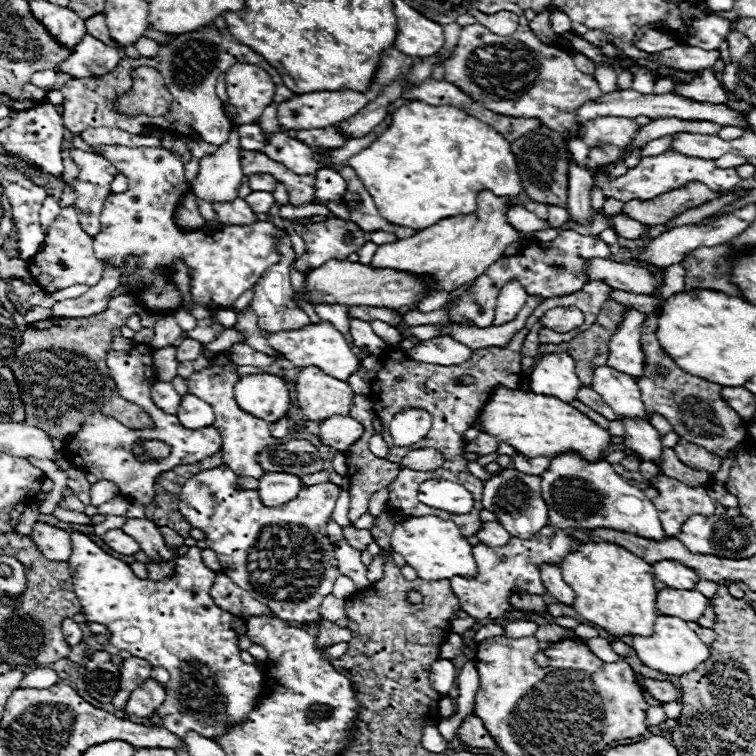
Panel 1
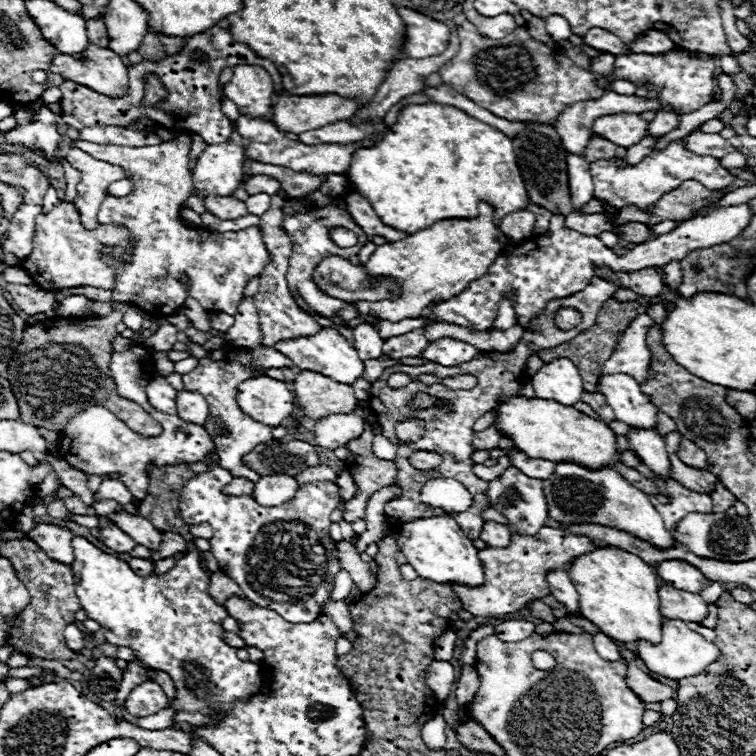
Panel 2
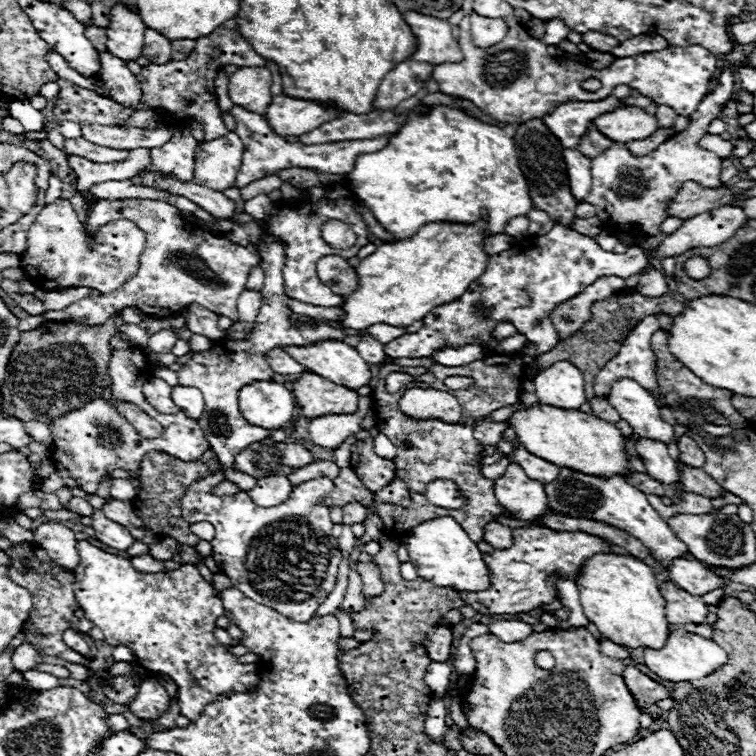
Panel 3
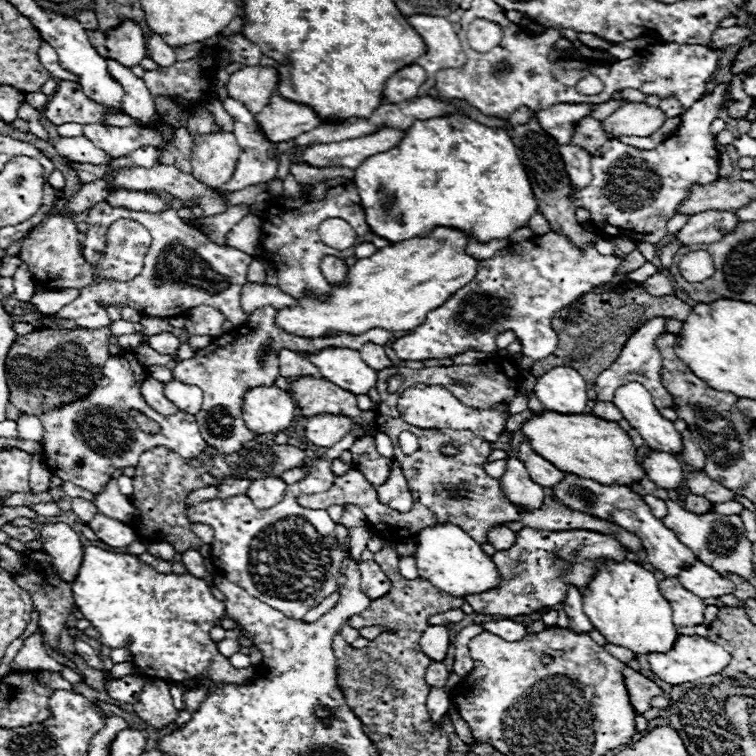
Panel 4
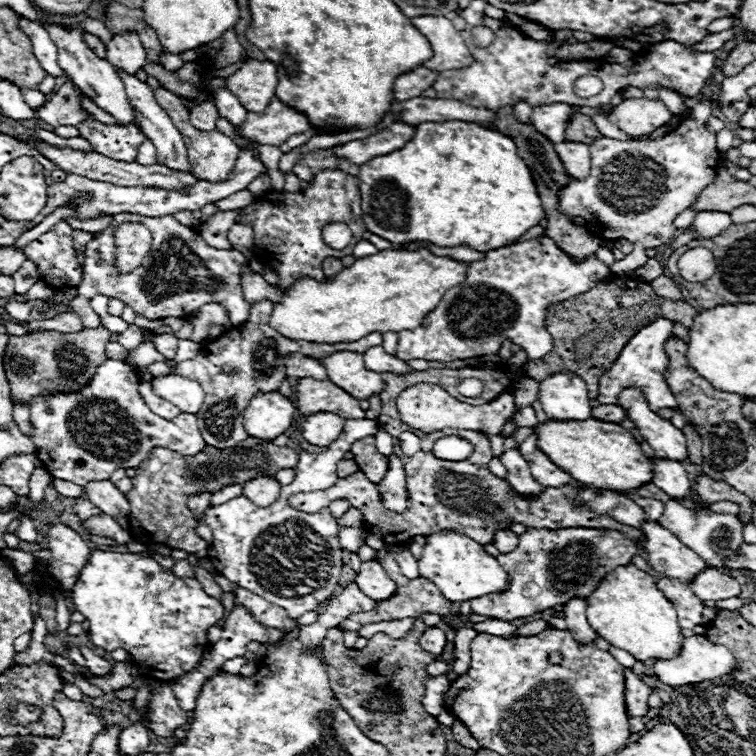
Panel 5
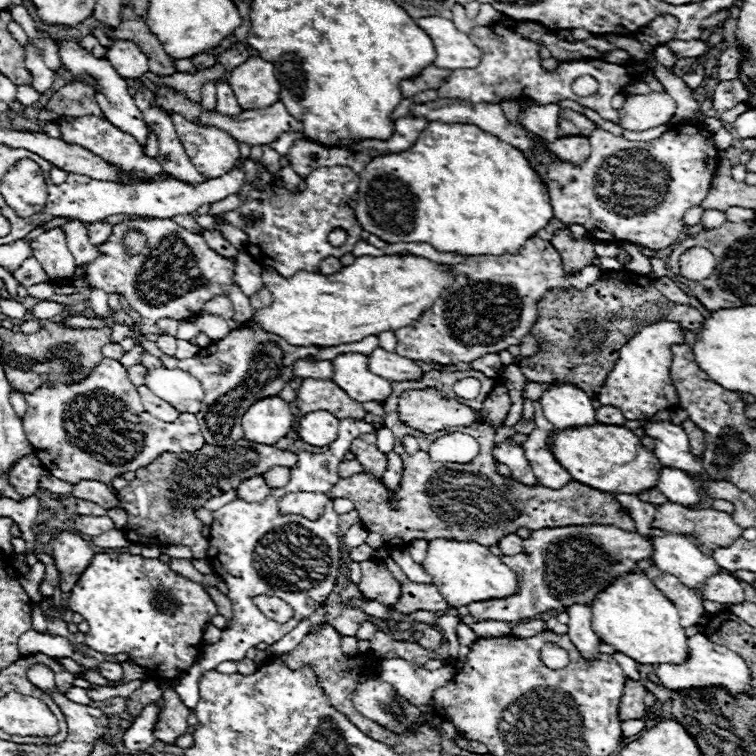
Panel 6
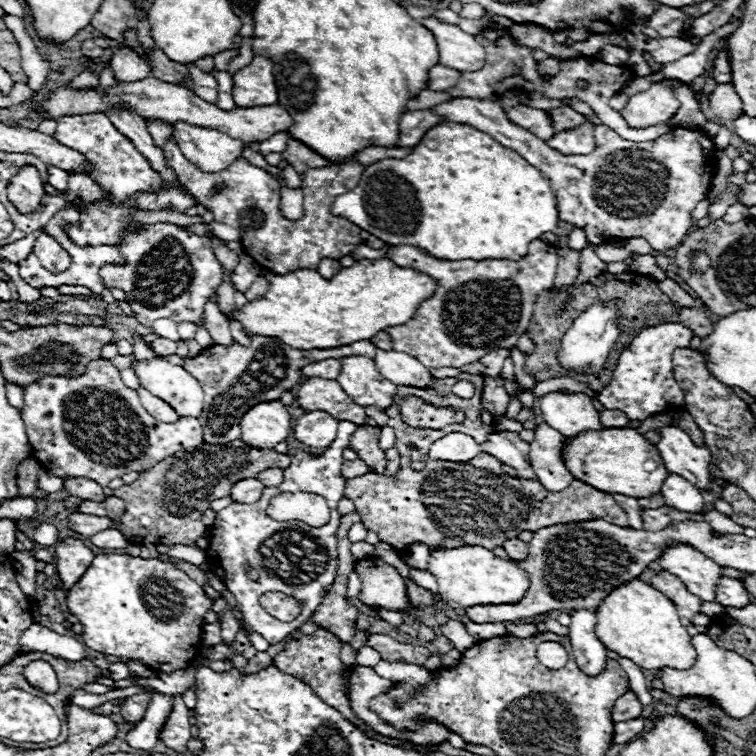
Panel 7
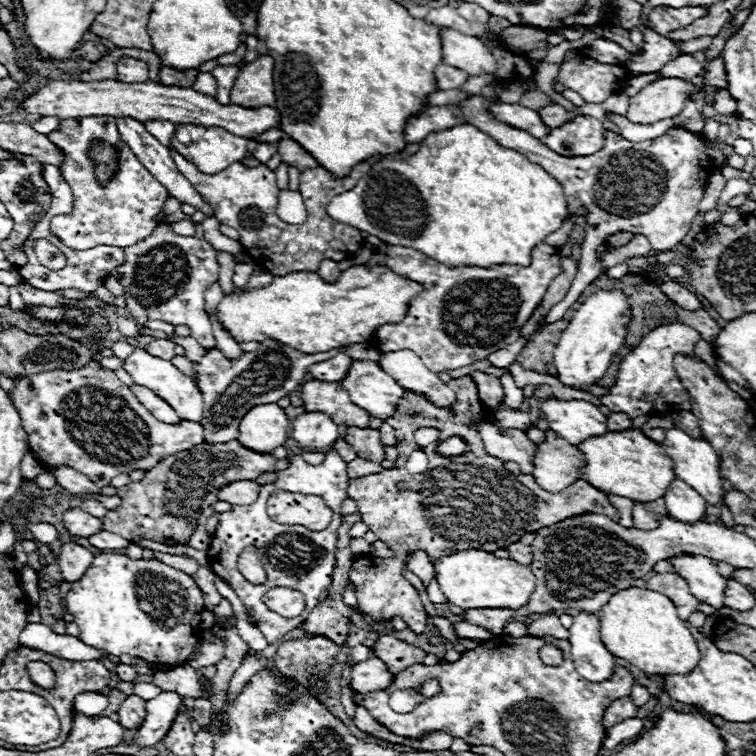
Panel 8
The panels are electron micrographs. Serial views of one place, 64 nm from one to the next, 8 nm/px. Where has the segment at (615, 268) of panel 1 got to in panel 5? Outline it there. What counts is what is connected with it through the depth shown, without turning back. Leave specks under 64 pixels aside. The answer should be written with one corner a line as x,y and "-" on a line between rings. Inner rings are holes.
658,276
652,280
652,290
656,290
656,294
664,296
664,298
672,298
672,300
684,300
682,292
676,288
676,284
666,278
666,276

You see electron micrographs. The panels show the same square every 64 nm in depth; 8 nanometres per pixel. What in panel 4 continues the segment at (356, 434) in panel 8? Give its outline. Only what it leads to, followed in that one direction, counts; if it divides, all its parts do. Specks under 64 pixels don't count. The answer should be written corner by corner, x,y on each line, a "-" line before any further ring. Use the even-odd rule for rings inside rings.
372,438
356,440
350,446
350,452
352,452
352,466
364,474
364,478
372,484
372,488
382,486
388,480
392,470
392,460
376,452

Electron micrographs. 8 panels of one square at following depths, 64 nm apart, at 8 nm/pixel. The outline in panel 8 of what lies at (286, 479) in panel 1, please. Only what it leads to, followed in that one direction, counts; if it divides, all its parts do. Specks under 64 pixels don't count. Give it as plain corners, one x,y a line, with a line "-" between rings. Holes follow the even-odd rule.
240,480
224,486
218,494
218,500
226,500
230,504
252,504
260,494
260,484
254,480

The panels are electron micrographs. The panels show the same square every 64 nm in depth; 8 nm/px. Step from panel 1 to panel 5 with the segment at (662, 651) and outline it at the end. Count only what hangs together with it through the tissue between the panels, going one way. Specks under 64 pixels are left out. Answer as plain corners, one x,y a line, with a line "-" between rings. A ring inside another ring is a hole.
690,636
684,638
680,654
672,660
654,660
654,674
668,686
686,686
686,684
694,684
694,682
702,682
708,678
718,678
722,674
728,674
730,668
734,666
734,656
728,648
712,644
706,636

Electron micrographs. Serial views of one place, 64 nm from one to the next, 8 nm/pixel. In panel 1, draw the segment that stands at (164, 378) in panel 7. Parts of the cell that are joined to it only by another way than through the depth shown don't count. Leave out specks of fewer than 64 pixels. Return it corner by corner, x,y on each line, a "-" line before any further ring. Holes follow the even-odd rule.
188,394
182,398
180,402
180,410
178,410
178,420
182,426
188,426
190,430
194,428
204,428
204,426
212,426
214,422
214,412
212,406
206,404
204,400

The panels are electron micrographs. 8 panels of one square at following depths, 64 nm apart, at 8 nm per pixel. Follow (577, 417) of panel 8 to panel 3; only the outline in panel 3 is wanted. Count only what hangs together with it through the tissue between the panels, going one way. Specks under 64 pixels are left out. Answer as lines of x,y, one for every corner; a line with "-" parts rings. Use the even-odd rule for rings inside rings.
556,362
534,376
536,398
542,404
578,410
586,402
582,372
570,362

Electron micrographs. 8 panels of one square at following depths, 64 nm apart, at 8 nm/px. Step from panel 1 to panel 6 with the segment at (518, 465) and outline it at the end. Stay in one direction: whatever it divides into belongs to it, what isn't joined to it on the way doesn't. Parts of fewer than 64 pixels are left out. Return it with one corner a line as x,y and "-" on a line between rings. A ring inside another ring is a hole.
534,402
534,408
536,408
536,418
534,418
536,428
526,438
524,452
526,452
526,458
532,466
532,472
536,474
538,482
546,488
558,490
558,488
564,488
568,482
572,482
572,476
556,462
556,458
552,456
552,452
546,446
548,432
554,430
554,426
544,418
538,402

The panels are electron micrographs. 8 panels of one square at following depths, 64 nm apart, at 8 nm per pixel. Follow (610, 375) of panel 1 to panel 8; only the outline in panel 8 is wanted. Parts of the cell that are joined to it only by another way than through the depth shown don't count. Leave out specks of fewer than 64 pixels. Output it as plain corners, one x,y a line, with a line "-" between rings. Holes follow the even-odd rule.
670,428
670,430
666,430
666,440
660,446
666,450
668,458
672,460
674,474
680,480
690,484
706,502
710,502
710,504
722,502
724,490
722,490
722,476
718,472
718,456
706,440
694,440
684,430

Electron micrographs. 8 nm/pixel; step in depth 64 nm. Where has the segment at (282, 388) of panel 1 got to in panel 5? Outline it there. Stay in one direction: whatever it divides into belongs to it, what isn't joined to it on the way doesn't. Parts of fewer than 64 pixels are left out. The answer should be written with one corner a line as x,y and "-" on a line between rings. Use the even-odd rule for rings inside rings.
260,392
242,414
244,428
254,438
274,440
292,426
294,410
292,400
280,392

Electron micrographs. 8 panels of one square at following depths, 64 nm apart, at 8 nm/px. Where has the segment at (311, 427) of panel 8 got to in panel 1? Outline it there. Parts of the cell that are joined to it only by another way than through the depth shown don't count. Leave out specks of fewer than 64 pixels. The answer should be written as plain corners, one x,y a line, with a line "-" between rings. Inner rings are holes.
330,416
320,424
320,440
340,452
352,446
352,442
356,442
362,432
362,424
350,416

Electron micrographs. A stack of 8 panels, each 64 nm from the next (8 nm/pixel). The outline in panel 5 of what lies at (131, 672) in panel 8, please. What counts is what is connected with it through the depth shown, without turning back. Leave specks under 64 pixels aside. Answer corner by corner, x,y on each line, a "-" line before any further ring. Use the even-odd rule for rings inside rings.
80,646
80,652
82,652
84,660
86,660
84,666
86,666
90,672
94,672
94,674
98,674
98,676
104,676
104,674
110,674
110,672
112,672
114,666
112,666
108,660
96,656
88,646

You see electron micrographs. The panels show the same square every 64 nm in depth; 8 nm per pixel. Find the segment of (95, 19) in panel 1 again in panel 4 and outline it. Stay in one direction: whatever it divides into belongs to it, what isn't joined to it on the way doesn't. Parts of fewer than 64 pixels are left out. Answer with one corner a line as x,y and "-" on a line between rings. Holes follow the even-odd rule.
88,30
86,34
88,34
88,38
90,38
92,46
96,46
98,54
106,58
106,46
104,46
104,42
106,42
106,36
104,36
104,32
100,32
100,30

